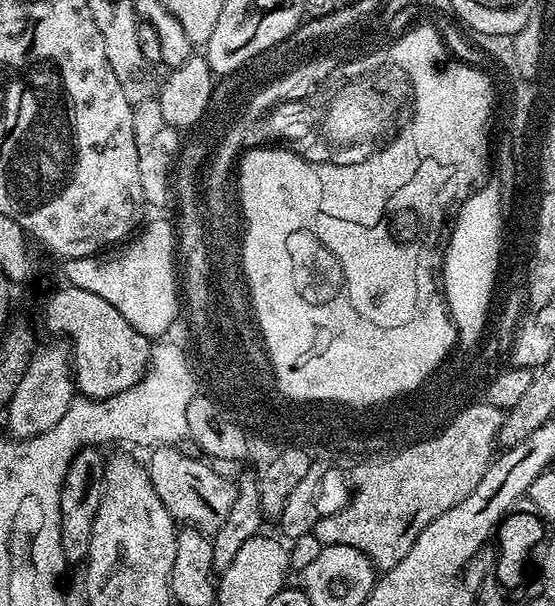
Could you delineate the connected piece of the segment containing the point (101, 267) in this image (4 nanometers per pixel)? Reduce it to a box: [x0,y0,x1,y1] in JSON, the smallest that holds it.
[64,227,180,337]

